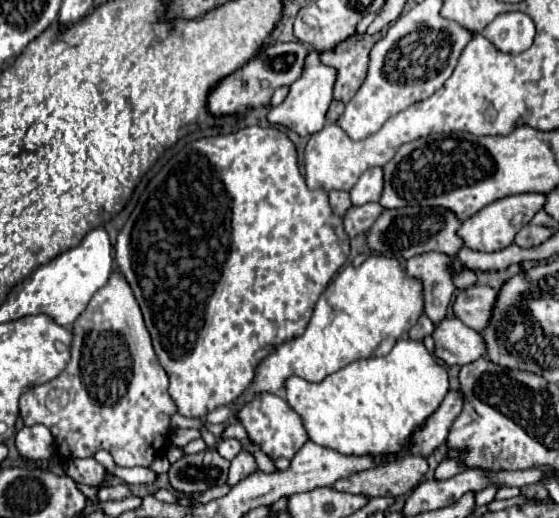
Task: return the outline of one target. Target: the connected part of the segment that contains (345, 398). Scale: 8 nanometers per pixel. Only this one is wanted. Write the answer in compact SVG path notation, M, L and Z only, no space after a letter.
M399 339L389 355L349 363L337 373L327 375L321 383L309 383L301 377L289 377L285 381L285 399L303 417L309 439L343 455L373 453L383 457L389 453L401 453L407 437L441 405L447 391L449 381L445 367L433 359L421 341L413 339Z

